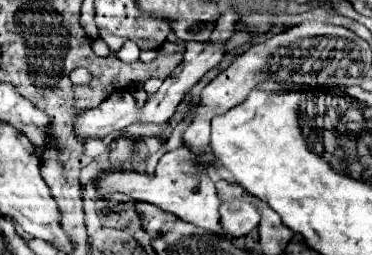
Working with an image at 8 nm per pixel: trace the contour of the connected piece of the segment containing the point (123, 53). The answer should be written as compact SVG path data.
M124 44L124 48L117 52L116 58L120 58L123 62L134 62L140 56L140 48L136 48L134 44Z

